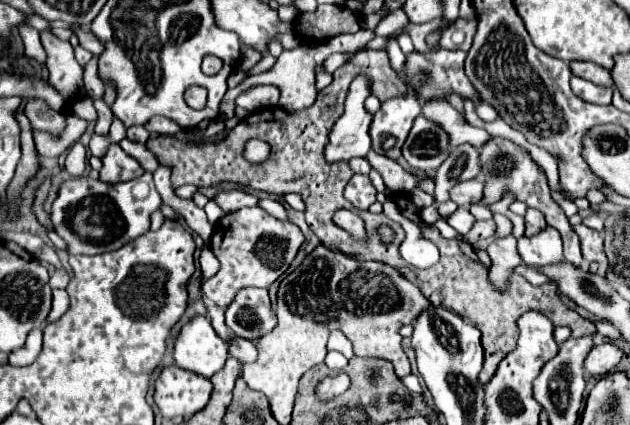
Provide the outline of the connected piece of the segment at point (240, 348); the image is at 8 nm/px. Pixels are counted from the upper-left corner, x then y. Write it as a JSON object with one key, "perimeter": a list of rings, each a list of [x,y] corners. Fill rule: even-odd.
{"perimeter":[[[232,340],[232,344],[230,344],[230,354],[232,356],[236,356],[242,364],[246,364],[246,362],[254,362],[256,360],[256,356],[258,356],[258,350],[256,350],[256,346],[254,346],[254,342],[250,342],[250,340]]]}

